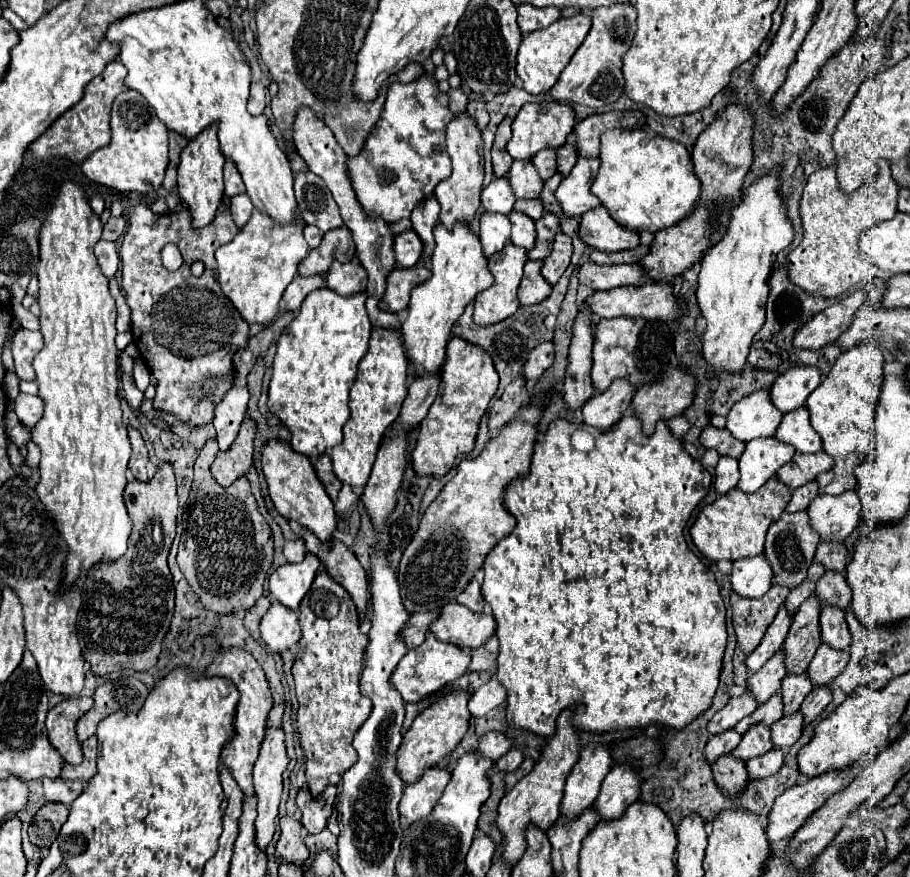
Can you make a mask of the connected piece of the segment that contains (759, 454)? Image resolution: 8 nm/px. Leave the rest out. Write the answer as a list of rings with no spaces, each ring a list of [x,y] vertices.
[[[761,437],[747,443],[739,457],[739,489],[745,493],[757,491],[767,479],[771,479],[781,465],[791,461],[795,449],[791,443],[783,443],[777,437]]]

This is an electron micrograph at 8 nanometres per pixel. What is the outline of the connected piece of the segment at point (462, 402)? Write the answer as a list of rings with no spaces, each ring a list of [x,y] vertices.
[[[453,337],[447,345],[447,361],[443,365],[441,387],[429,415],[421,421],[417,445],[411,453],[413,469],[417,475],[443,477],[451,471],[459,455],[469,455],[475,449],[475,439],[479,433],[479,421],[487,411],[499,385],[491,357],[483,353],[477,345],[471,345],[459,337]]]

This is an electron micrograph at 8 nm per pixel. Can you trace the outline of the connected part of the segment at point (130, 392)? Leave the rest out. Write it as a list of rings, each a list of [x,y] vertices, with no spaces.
[[[121,371],[121,381],[123,381],[123,389],[125,389],[125,399],[127,399],[127,403],[133,407],[133,409],[139,409],[141,407],[141,403],[143,403],[143,393],[135,387],[135,383],[133,383],[133,379],[129,377],[129,375],[125,375],[123,371]]]

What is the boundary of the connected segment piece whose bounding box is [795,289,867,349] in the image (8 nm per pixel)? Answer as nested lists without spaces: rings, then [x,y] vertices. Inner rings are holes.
[[[859,289],[827,307],[823,313],[817,313],[795,335],[795,347],[821,349],[835,343],[839,335],[847,331],[847,325],[851,325],[855,313],[863,303],[867,303],[867,291]]]

